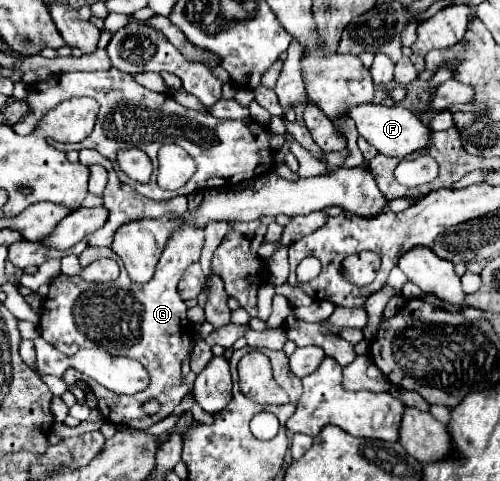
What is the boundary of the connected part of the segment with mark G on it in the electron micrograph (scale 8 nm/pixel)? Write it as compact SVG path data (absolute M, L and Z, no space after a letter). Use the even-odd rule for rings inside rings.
M191 223L179 225L175 233L169 237L165 251L159 259L155 277L145 285L135 285L127 277L127 271L119 262L110 247L89 246L81 255L79 263L89 265L99 257L116 260L120 267L120 274L111 283L87 283L79 277L59 275L49 289L47 301L41 313L41 337L47 339L55 349L65 355L75 355L79 349L97 347L105 349L107 353L119 353L129 359L139 361L151 375L151 383L145 391L135 395L107 395L107 389L95 385L89 377L81 375L77 369L67 369L63 373L63 381L73 385L75 381L85 381L89 389L95 393L99 401L101 415L113 425L129 425L147 429L153 423L165 419L179 401L191 391L195 375L183 377L181 363L189 353L191 339L193 339L193 325L187 321L187 305L177 293L177 283L183 277L185 269L199 261L201 247L205 241L205 229L193 227ZM155 399L159 403L159 411L155 415L145 415L141 409L145 401Z

